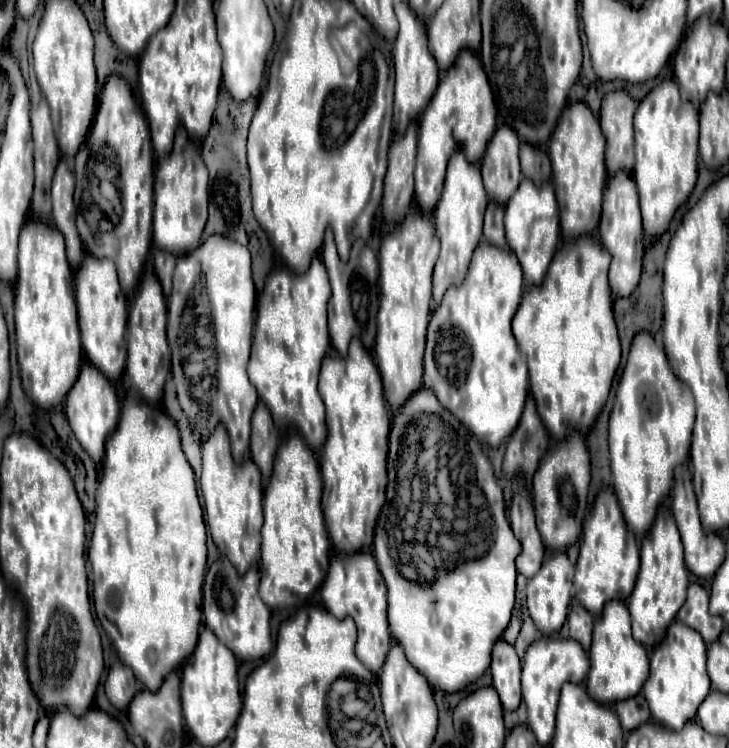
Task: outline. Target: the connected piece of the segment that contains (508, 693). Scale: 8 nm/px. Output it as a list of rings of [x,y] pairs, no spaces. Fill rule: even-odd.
[[[500,638],[492,650],[492,686],[498,690],[500,702],[506,710],[516,710],[520,696],[520,658],[512,644]]]

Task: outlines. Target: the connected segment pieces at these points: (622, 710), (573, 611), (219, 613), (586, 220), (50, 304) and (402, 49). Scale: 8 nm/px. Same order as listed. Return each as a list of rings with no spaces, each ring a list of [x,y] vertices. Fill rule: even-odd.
[[[638,692],[632,698],[616,702],[614,710],[618,712],[618,718],[622,720],[622,728],[626,732],[630,732],[630,728],[638,728],[638,724],[642,724],[642,720],[650,720],[650,708],[648,708],[642,692]]]
[[[574,602],[570,608],[570,614],[568,614],[568,624],[570,624],[570,638],[578,640],[588,650],[592,626],[594,626],[594,616],[586,608],[582,608],[582,604]]]
[[[220,556],[208,568],[202,584],[204,624],[236,654],[238,660],[258,660],[272,650],[270,608],[262,604],[262,598],[258,596],[258,576],[260,576],[260,570],[256,566],[252,566],[246,574],[240,576],[234,564],[226,556]],[[222,592],[228,592],[232,598],[232,606],[228,610],[220,600]]]
[[[584,102],[568,104],[550,138],[550,160],[554,174],[552,180],[560,206],[560,226],[562,234],[568,238],[590,234],[598,226],[602,190],[608,180],[604,150],[606,138],[602,136],[602,128],[594,112]]]
[[[30,218],[20,232],[18,278],[16,278],[16,342],[22,386],[28,398],[40,408],[54,408],[64,402],[66,392],[78,378],[82,344],[78,332],[74,270],[66,258],[62,232],[52,224]]]
[[[396,2],[394,12],[400,22],[398,36],[394,40],[394,72],[396,72],[396,96],[394,96],[394,130],[404,132],[412,118],[418,118],[422,108],[426,108],[426,100],[434,94],[438,86],[438,64],[428,46],[428,32],[424,22],[416,16],[416,12],[406,2]]]

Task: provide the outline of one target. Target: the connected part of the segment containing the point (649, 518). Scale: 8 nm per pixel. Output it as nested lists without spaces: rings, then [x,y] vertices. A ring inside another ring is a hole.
[[[638,332],[632,340],[626,368],[618,382],[616,402],[610,414],[610,466],[628,528],[642,536],[654,522],[658,504],[668,496],[674,468],[688,458],[694,424],[694,398],[674,376],[664,348],[658,348],[650,332]]]

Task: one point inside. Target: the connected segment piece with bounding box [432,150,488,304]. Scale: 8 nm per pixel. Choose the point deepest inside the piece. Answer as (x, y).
(458, 216)

